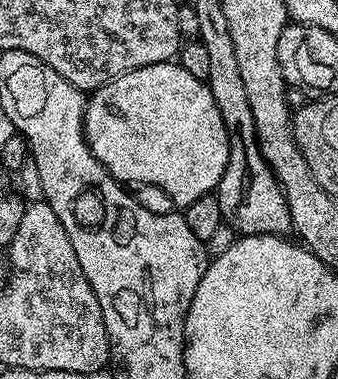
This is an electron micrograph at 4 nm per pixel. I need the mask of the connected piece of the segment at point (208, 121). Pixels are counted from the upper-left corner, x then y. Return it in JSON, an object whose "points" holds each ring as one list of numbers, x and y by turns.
{"points":[[179,62,167,64,155,64,154,66,142,66,138,70,130,70,118,78,111,80,109,84,103,84,87,97,84,105,84,137,88,140,88,149,94,154,94,158,111,174,115,180,119,180,125,186,132,184,149,184,160,192,165,192,173,200,177,209,183,210,190,206,190,202,198,202,198,198,215,193,220,185,222,174,226,170,226,162,230,158,230,146,228,145,228,131,222,122,222,114,218,114,218,106,214,102,214,94,210,94,207,83,189,72]]}

